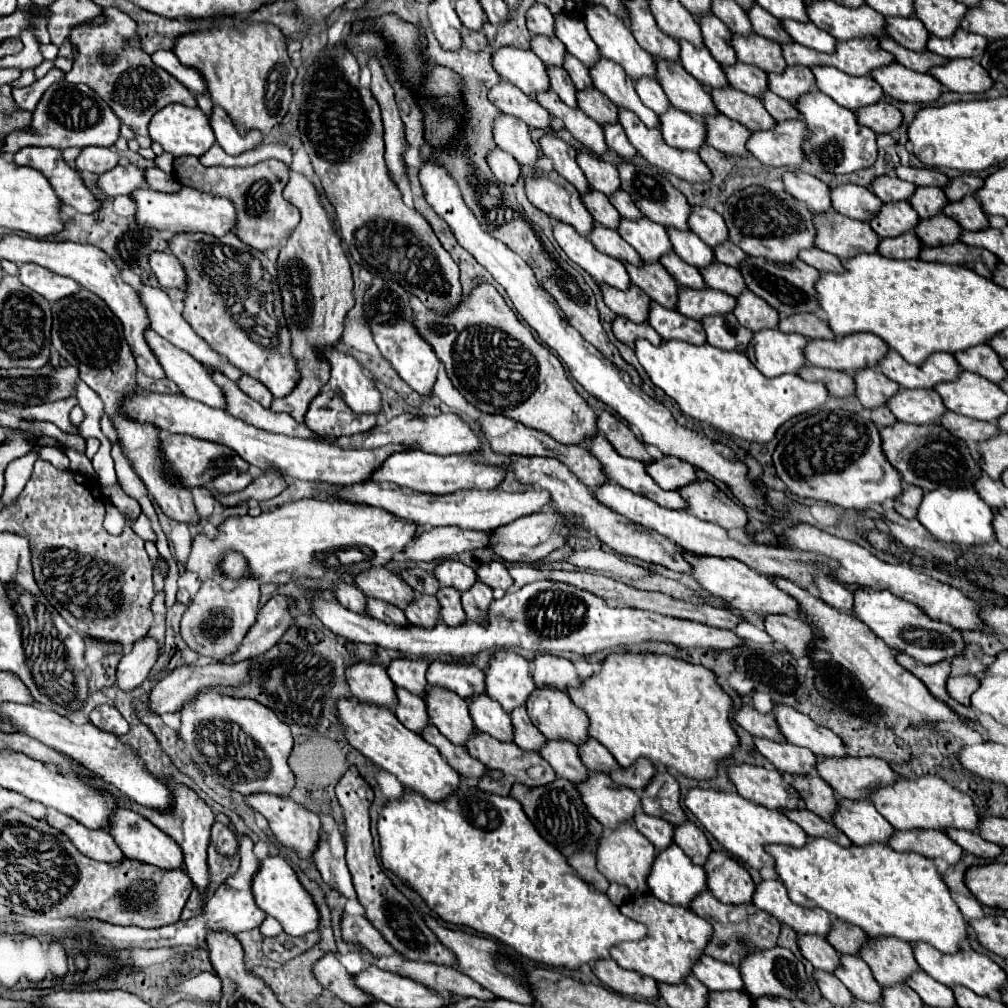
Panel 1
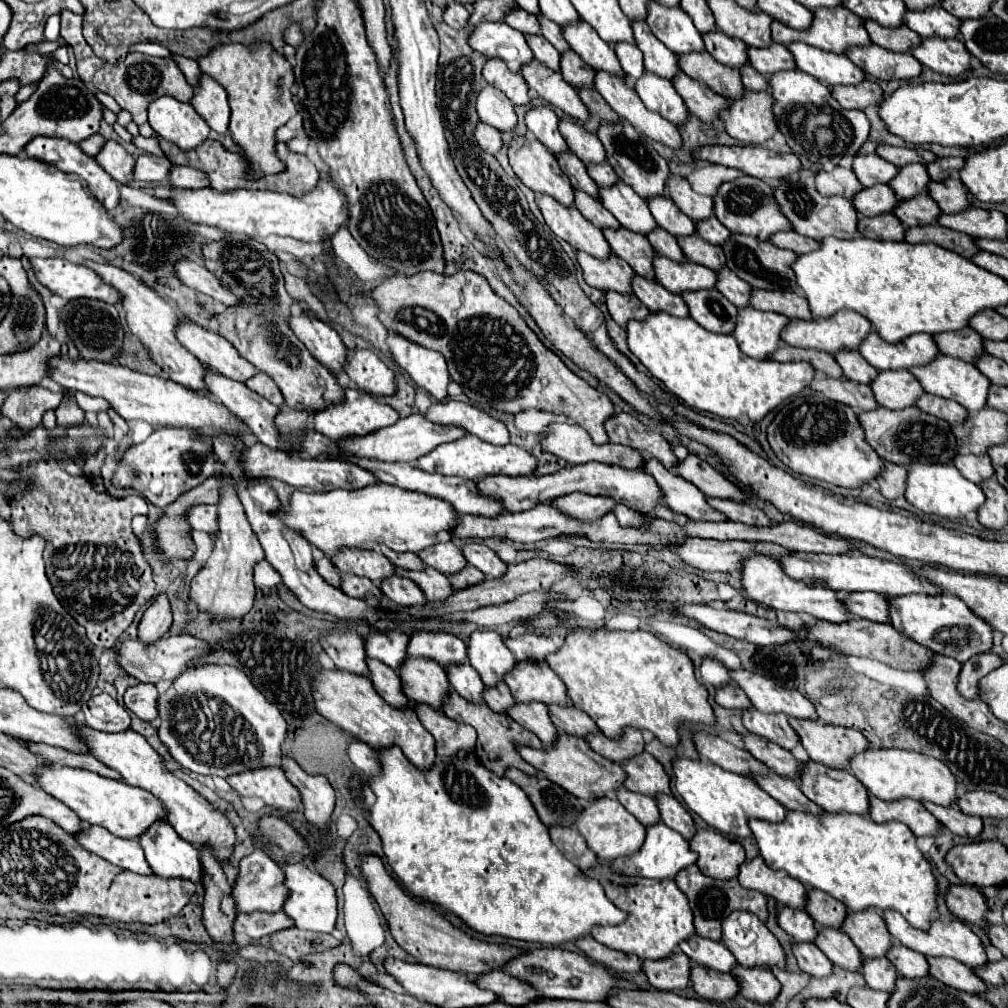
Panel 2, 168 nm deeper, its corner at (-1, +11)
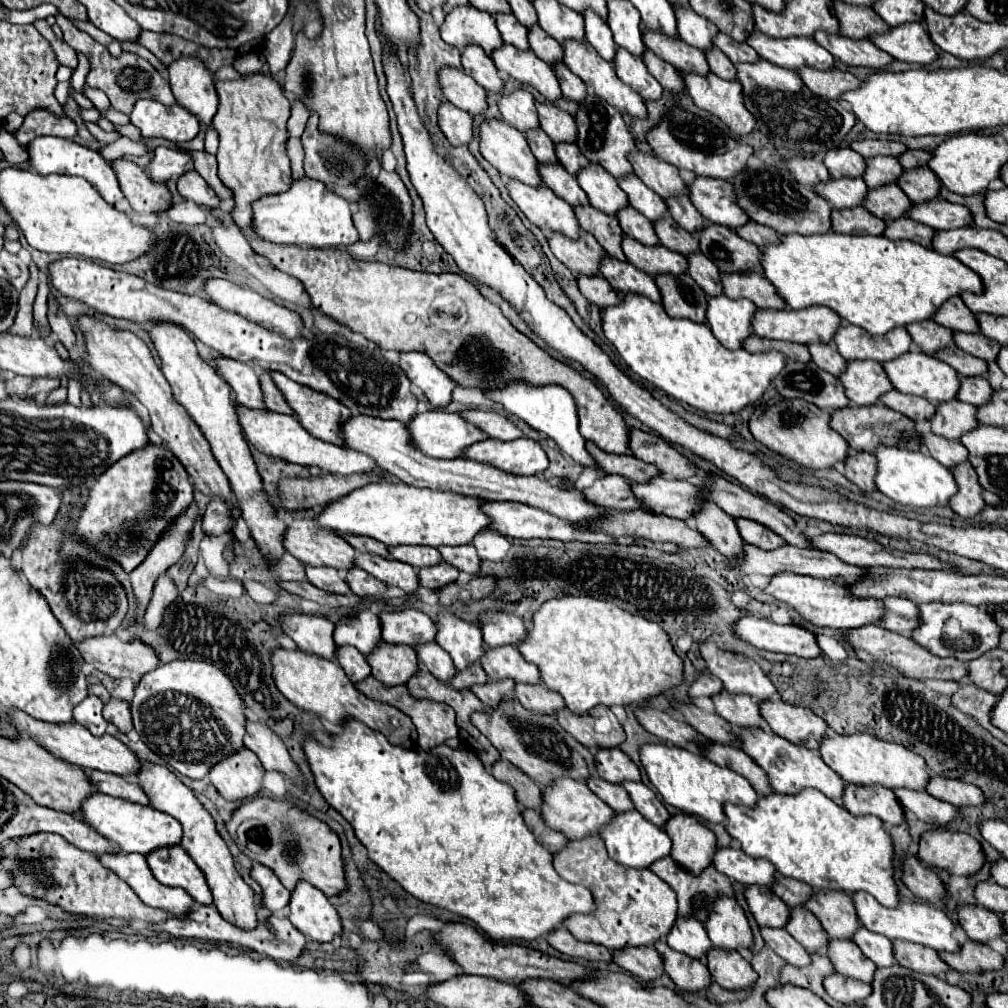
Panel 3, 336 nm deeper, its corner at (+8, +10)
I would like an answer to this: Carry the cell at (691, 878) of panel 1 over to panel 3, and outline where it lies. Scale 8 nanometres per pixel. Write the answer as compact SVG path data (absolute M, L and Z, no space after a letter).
M636 810L624 812L624 814L616 814L616 818L610 822L610 826L602 828L602 840L606 844L608 856L626 866L626 868L650 868L656 860L670 856L672 852L672 840L670 836L654 826L652 822L648 822L642 814L638 814Z

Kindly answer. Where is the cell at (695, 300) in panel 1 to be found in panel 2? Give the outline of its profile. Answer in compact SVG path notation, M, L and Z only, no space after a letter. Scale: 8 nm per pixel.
M655 255L655 281L659 281L671 293L713 289L717 273L695 265L693 261L671 261L663 255Z

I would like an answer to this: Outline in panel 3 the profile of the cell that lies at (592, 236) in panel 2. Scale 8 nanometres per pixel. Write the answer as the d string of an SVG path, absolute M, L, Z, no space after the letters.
M508 180L506 186L512 200L540 230L544 230L546 234L560 232L574 240L580 238L580 226L574 208L558 198L548 186L530 188L518 180Z

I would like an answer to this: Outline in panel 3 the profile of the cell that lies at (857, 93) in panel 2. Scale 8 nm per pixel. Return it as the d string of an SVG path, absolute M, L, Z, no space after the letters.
M806 68L806 70L800 70L800 76L810 92L828 100L838 100L844 92L860 88L860 80L854 74L842 72L838 68L828 72Z

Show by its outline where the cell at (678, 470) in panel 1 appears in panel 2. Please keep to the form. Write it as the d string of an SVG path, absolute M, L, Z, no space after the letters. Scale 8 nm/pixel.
M689 455L685 461L679 461L675 471L683 475L687 481L691 481L693 485L697 485L707 497L731 499L739 503L747 503L749 499L747 493L743 493L723 473L719 473L715 467L711 467L707 461L699 459L697 455Z

